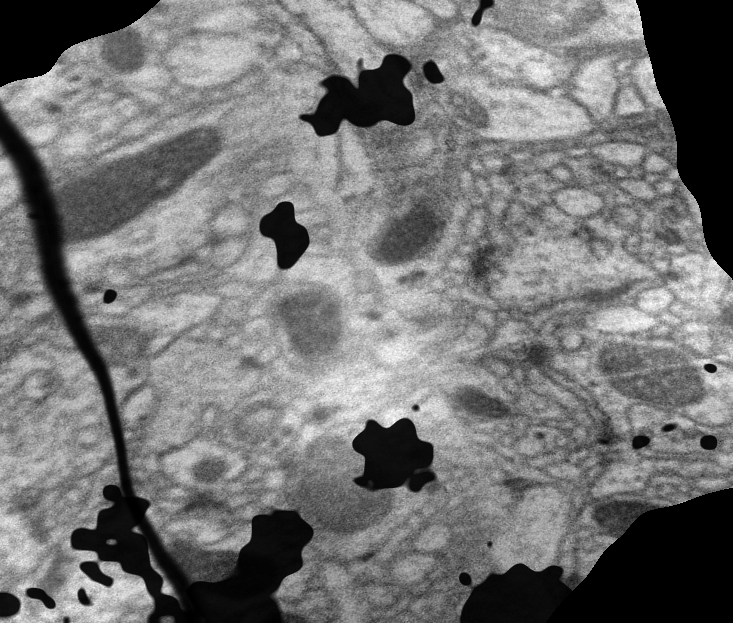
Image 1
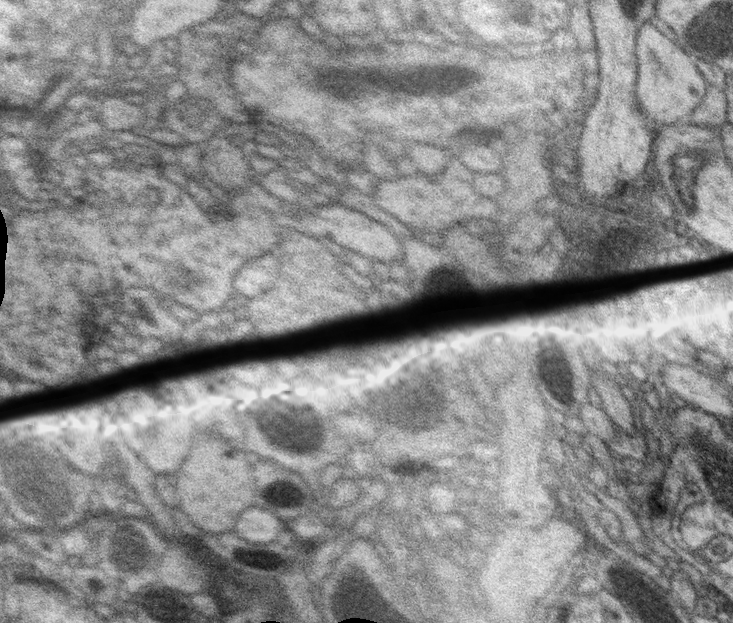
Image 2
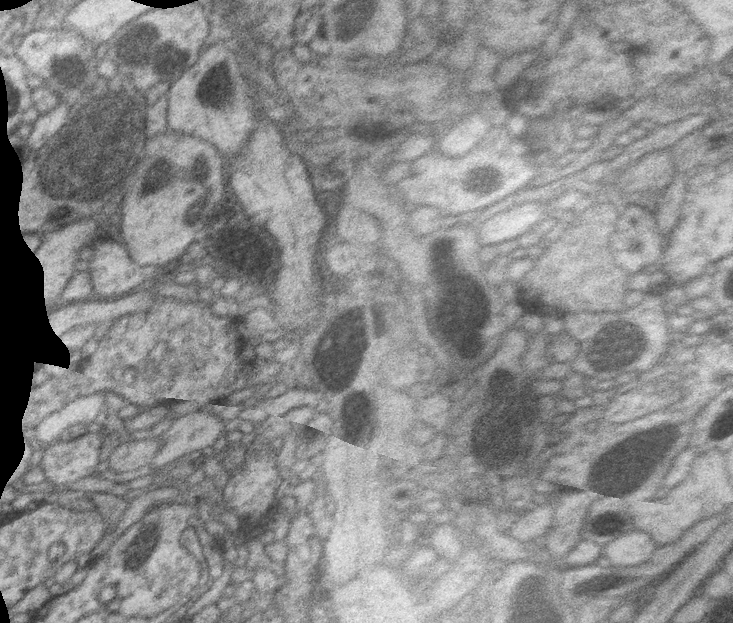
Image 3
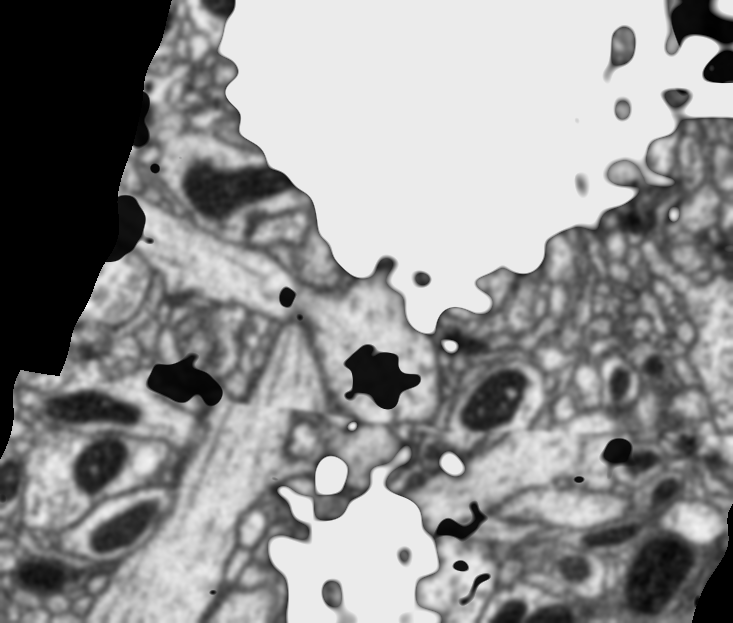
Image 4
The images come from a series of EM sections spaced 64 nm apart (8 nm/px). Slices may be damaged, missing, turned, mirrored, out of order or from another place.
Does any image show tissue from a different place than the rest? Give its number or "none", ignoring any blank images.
4

